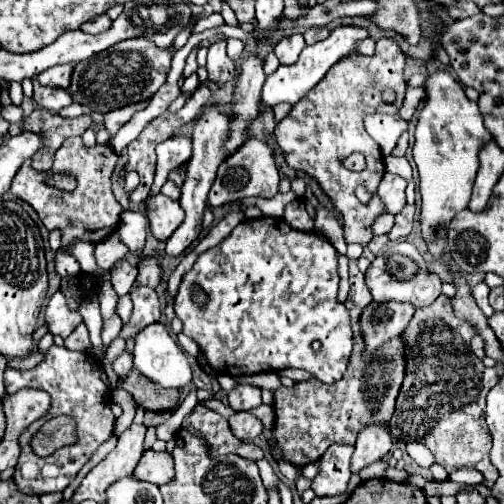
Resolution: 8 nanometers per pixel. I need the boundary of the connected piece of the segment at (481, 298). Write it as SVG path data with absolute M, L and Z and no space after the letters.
M483 281L473 287L473 299L475 299L477 307L485 313L485 317L491 317L491 315L493 315L493 307L489 305L487 295L489 295L489 287L487 287Z

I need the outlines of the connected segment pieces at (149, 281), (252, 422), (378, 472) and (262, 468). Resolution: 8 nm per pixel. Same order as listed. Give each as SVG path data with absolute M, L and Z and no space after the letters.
M143 257L137 263L137 269L139 269L139 275L137 275L139 285L147 285L155 289L163 281L163 269L155 257Z
M241 411L241 413L231 415L229 417L229 427L231 427L233 435L239 437L241 441L255 439L263 431L263 423L257 417L253 417L251 413L247 413L247 411Z
M381 459L381 461L369 465L367 469L363 469L359 475L361 475L361 479L373 479L373 477L383 477L385 471L387 471L387 461Z
M261 459L261 461L257 461L257 467L259 467L259 475L263 479L263 485L277 485L279 483L279 477L275 475L275 471L273 471L269 461Z

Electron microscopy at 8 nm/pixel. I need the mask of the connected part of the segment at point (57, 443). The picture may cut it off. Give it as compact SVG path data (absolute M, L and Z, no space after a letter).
M58 416L42 426L33 436L31 446L40 457L51 455L55 450L77 441L75 421L71 416Z

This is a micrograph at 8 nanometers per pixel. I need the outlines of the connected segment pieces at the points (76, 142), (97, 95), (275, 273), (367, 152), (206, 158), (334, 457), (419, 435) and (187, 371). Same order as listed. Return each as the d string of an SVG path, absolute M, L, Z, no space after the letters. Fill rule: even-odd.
M69 137L57 149L51 173L61 173L61 171L73 173L77 177L77 189L73 193L63 193L63 191L55 191L53 187L47 187L43 181L49 173L35 171L31 165L21 165L21 169L17 171L17 175L13 179L11 193L17 199L23 199L25 203L29 203L37 211L37 215L43 221L43 225L47 227L47 231L53 231L53 229L61 231L61 247L55 255L55 271L61 277L77 275L77 271L79 271L77 259L69 253L69 247L73 243L77 243L77 241L99 243L105 237L109 237L115 231L115 227L119 225L123 207L119 205L119 201L115 199L115 195L111 191L111 179L115 173L115 165L117 165L117 155L113 153L113 149L109 145L95 145L95 147L87 149L83 145L81 137Z
M147 37L121 41L111 49L105 49L103 53L97 53L95 57L75 65L69 93L75 97L77 103L99 113L109 113L113 109L119 109L131 103L147 101L165 83L167 73L171 69L173 53L175 53L173 45L169 45L167 49L159 49Z
M279 217L245 219L217 247L201 253L191 271L185 273L175 299L175 315L183 321L183 333L197 341L209 365L221 375L241 377L297 367L309 371L317 381L331 385L343 377L353 351L351 317L345 305L337 303L337 259L337 249L321 233L297 231ZM195 287L207 295L203 309L193 301L191 293ZM313 341L321 343L319 351L311 349Z
M391 39L377 41L377 53L373 57L365 55L351 55L343 61L335 63L335 67L311 89L307 97L303 97L299 103L293 105L291 113L279 121L275 129L275 137L279 147L285 153L285 161L295 171L305 171L311 177L315 177L321 185L321 189L329 195L333 205L343 215L343 231L345 231L345 243L359 243L369 245L373 239L371 225L379 215L385 213L383 201L379 201L375 189L385 173L383 167L383 155L379 145L367 135L363 129L363 117L369 113L389 113L395 115L405 99L405 79L403 79L403 67L405 67L405 55ZM383 87L393 87L397 91L397 101L393 105L385 105L381 99ZM351 153L363 153L367 159L367 167L357 173L349 171L341 165L341 159L349 157ZM359 185L367 185L373 199L369 205L361 205L361 201L355 197L355 189Z
M211 105L207 107L201 117L197 117L195 127L193 127L193 157L187 163L187 181L181 187L181 207L185 211L185 219L179 225L179 229L167 239L165 253L171 257L181 255L199 235L201 235L201 221L203 221L203 209L207 201L207 193L215 181L217 169L223 163L225 157L225 139L227 139L227 129L229 129L229 115L225 107L221 105Z
M333 443L319 459L319 473L311 483L311 489L319 497L341 495L347 489L351 477L350 460L354 446Z
M445 295L433 305L415 311L403 333L407 343L407 371L389 431L403 443L423 443L447 471L473 467L483 473L485 481L495 481L497 469L489 461L491 435L483 413L485 397L497 385L499 373L497 369L485 367L471 351L473 335L475 327L455 317L451 301Z
M151 323L151 325L147 325L135 337L133 355L135 355L135 367L145 377L149 377L151 381L159 383L161 387L177 387L177 389L183 389L183 387L187 387L191 383L191 367L189 367L187 355L177 345L175 337L169 335L169 331L167 331L167 327L163 323Z

